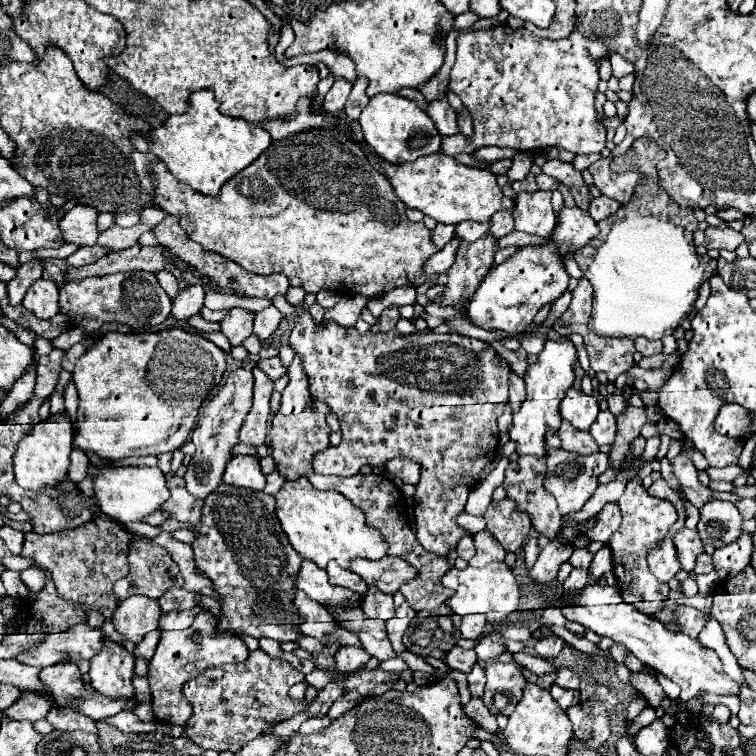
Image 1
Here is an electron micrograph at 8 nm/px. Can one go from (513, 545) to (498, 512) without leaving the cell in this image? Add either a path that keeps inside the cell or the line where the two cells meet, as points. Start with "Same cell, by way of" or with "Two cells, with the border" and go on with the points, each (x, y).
Same cell, by way of (514, 528), (505, 526)

